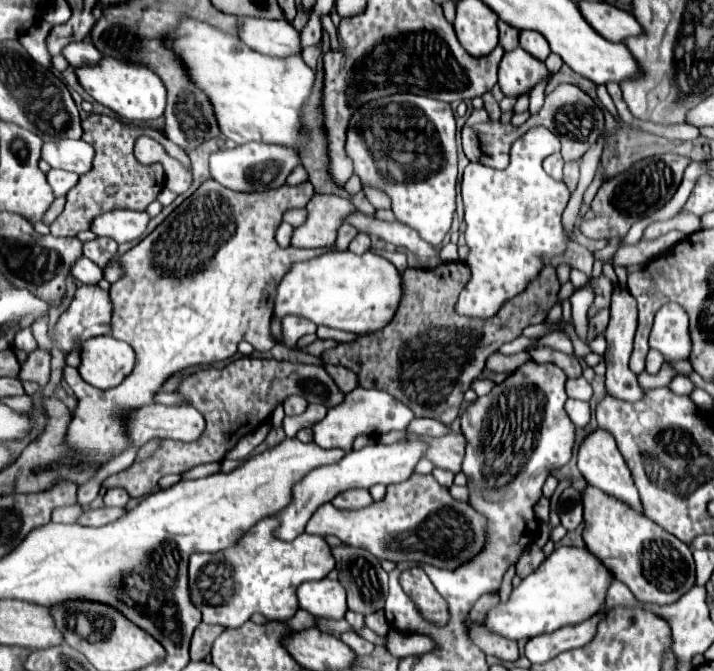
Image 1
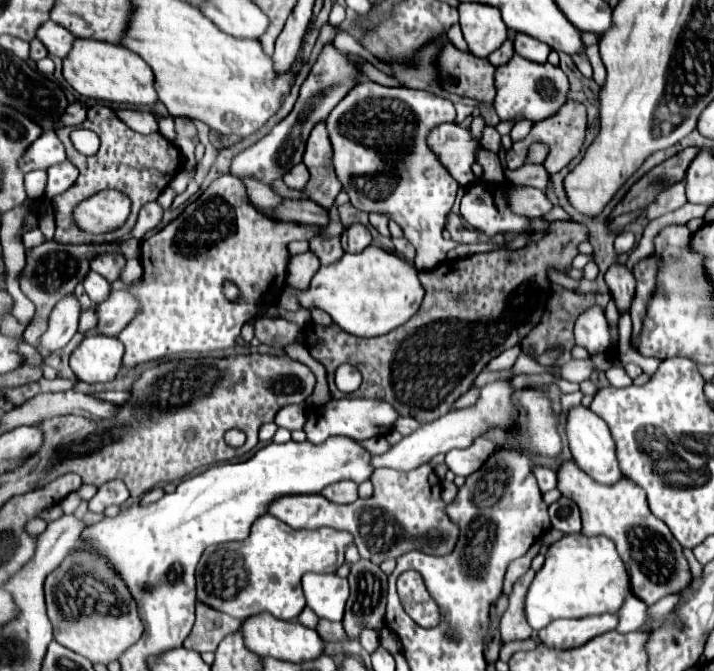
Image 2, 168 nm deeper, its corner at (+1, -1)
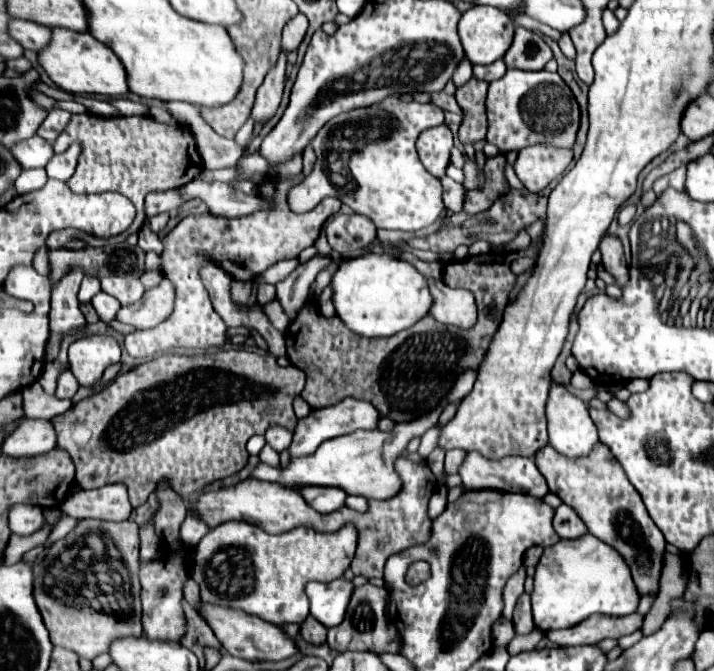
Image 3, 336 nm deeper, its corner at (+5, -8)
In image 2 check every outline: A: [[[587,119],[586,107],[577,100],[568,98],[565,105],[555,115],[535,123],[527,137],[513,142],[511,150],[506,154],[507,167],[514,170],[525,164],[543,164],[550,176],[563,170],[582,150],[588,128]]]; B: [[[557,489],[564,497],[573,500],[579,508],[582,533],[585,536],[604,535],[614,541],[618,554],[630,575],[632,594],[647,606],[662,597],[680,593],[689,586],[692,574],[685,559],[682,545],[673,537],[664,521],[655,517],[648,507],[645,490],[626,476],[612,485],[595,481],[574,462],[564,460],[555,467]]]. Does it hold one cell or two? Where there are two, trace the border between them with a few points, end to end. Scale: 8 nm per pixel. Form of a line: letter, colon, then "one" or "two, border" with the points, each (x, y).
A: two, border (526, 163), (525, 158), (528, 150), (536, 142), (542, 143), (547, 148), (543, 163)
B: one

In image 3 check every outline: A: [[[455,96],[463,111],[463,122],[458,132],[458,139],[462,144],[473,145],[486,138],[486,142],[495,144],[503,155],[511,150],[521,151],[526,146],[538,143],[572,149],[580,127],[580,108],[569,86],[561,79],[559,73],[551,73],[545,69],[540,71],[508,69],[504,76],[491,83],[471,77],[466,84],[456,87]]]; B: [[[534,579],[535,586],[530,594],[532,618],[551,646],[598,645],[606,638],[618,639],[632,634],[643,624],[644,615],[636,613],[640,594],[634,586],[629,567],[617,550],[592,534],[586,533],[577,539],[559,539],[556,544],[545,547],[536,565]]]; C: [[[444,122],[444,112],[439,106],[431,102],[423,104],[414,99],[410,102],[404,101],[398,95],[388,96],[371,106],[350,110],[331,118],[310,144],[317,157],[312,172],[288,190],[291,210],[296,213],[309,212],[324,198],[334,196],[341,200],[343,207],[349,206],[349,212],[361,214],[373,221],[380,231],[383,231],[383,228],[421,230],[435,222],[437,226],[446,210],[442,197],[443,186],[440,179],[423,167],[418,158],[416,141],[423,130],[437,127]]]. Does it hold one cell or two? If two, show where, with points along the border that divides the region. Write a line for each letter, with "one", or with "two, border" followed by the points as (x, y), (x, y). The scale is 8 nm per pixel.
A: two, border (489, 83), (485, 99), (486, 137)
B: two, border (635, 613), (623, 616), (606, 616), (595, 613), (570, 627), (552, 628), (544, 633)
C: one

